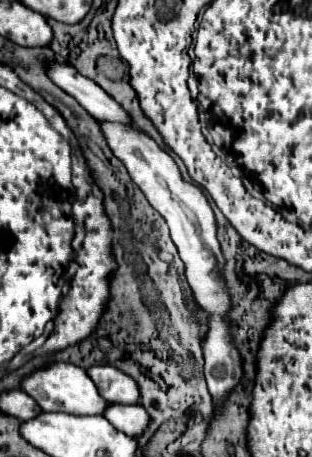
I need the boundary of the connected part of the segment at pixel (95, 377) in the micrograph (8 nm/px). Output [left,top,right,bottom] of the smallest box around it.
[87,365,139,403]

